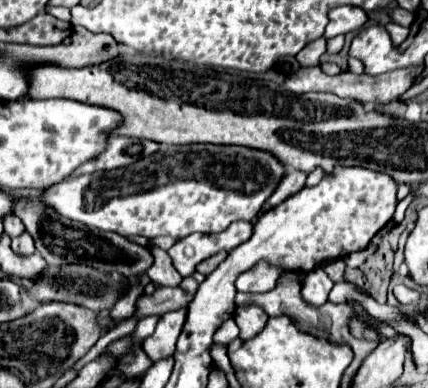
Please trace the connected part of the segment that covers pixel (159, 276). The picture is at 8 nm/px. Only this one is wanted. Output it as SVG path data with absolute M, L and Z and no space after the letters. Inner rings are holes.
M139 236L139 244L147 246L149 250L153 250L153 256L155 256L155 264L153 264L153 268L149 268L149 278L157 286L179 286L183 276L173 268L171 260L169 260L169 254L165 250L161 250L159 246L155 246L145 236Z

